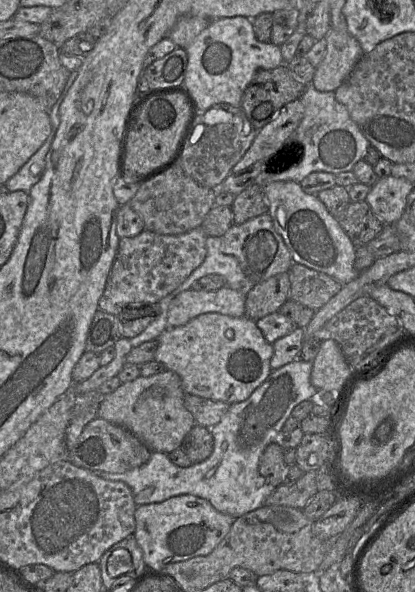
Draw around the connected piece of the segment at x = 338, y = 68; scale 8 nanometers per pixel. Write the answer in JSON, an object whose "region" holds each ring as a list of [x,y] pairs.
{"region":[[[333,28],[324,40],[327,45],[326,55],[316,68],[311,84],[320,92],[334,92],[350,76],[364,52],[354,36]]]}

